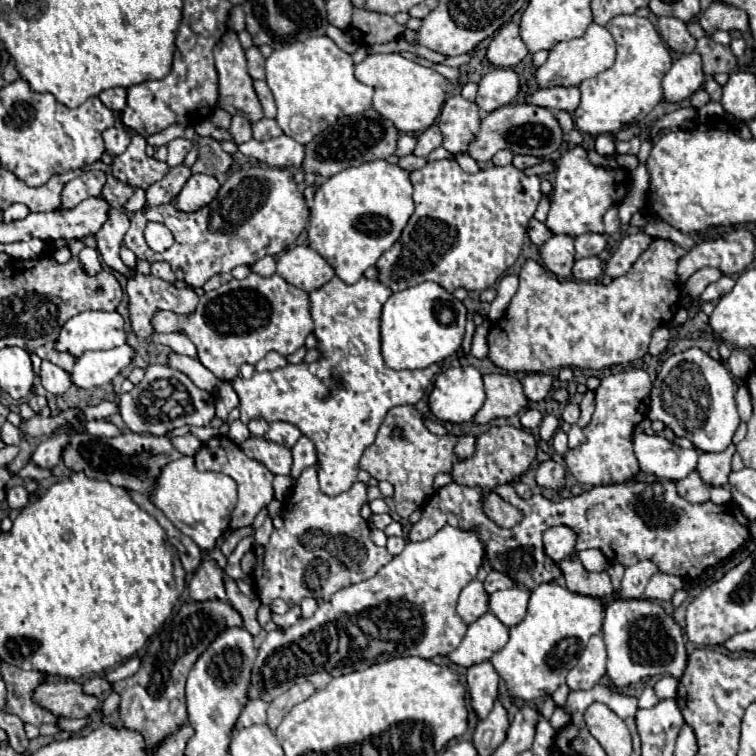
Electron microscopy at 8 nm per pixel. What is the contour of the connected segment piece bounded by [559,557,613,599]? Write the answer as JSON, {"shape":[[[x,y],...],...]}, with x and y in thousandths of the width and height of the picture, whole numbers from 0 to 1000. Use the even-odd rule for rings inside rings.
{"shape":[[[763,737],[742,742],[739,750],[747,761],[750,779],[758,784],[787,790],[787,792],[798,792],[798,790],[806,790],[811,784],[806,761],[800,755],[798,758],[779,758]]]}

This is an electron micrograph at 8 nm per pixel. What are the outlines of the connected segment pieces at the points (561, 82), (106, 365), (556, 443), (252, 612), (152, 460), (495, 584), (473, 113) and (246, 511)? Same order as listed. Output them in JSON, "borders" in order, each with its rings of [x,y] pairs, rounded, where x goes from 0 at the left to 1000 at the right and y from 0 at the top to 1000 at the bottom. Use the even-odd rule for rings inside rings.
{"borders":[[[[782,30],[769,49],[755,52],[755,54],[742,54],[731,65],[726,65],[726,75],[708,94],[708,104],[710,104],[713,118],[766,112],[769,107],[782,104],[782,102],[798,97],[800,91],[806,91],[811,86],[811,81],[813,81],[813,54],[811,54],[808,44],[800,36]]],[[[160,456],[144,464],[118,464],[102,472],[99,485],[91,496],[97,509],[107,515],[134,512],[139,507],[147,507],[157,496],[157,491],[165,491],[176,472],[179,467],[171,456]]],[[[738,567],[733,577],[730,578],[730,590],[737,601],[746,604],[750,599],[751,591],[751,578],[747,571]]],[[[300,766],[298,769],[298,779],[300,779],[300,795],[319,811],[321,821],[324,821],[324,832],[339,841],[343,835],[347,833],[345,827],[340,824],[340,806],[345,800],[343,790],[329,790],[329,787],[321,787],[313,776],[313,771],[308,766]]],[[[102,573],[99,578],[91,581],[89,591],[83,594],[83,612],[94,623],[107,623],[120,634],[144,636],[147,642],[176,647],[189,655],[200,652],[213,618],[218,618],[224,610],[231,610],[237,604],[239,599],[226,589],[224,581],[205,575],[184,575],[184,573],[163,573],[149,581]]],[[[647,755],[644,766],[639,769],[639,776],[642,776],[642,784],[644,784],[644,787],[649,787],[649,784],[657,782],[657,779],[671,779],[671,776],[679,776],[679,774],[681,774],[681,771],[679,771],[671,761],[657,758],[657,755]]],[[[597,126],[586,144],[583,152],[578,155],[578,165],[586,176],[586,194],[604,205],[618,197],[618,189],[626,187],[631,179],[636,163],[636,149],[626,134],[612,131],[610,126]]],[[[287,575],[287,578],[271,583],[269,591],[263,594],[263,599],[258,602],[258,615],[261,615],[263,623],[298,626],[313,639],[316,660],[313,660],[313,668],[311,668],[311,673],[306,679],[303,702],[311,702],[311,700],[319,700],[319,697],[329,697],[335,692],[337,681],[361,660],[361,644],[358,644],[361,626],[356,626],[356,620],[351,620],[351,615],[345,615],[343,610],[335,610],[335,607],[324,604],[324,599],[319,599],[319,594],[303,578]]]]}

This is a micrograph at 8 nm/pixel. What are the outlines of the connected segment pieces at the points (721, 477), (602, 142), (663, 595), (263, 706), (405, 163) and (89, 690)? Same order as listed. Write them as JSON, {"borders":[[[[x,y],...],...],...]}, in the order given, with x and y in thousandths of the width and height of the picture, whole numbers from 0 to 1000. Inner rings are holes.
{"borders":[[[[964,589],[954,599],[927,599],[922,612],[925,631],[943,644],[962,642],[962,631],[967,626],[967,602],[972,599],[972,589]]],[[[803,177],[792,179],[792,181],[787,184],[787,200],[790,200],[792,205],[816,205],[811,181]]],[[[866,758],[853,779],[853,790],[861,795],[888,795],[890,784],[906,774],[903,766],[880,761],[880,758]]],[[[332,925],[332,927],[324,933],[324,938],[321,938],[321,943],[319,943],[316,954],[313,954],[313,962],[319,964],[319,962],[351,956],[351,954],[353,954],[351,940],[353,940],[353,930],[351,930],[348,925]]],[[[536,205],[536,208],[530,208],[530,210],[528,210],[528,216],[525,216],[525,218],[528,218],[530,224],[536,224],[536,226],[541,226],[541,229],[544,229],[544,226],[549,226],[549,224],[557,224],[562,216],[565,216],[565,210],[560,210],[560,208]]],[[[126,894],[110,903],[111,917],[127,922],[132,922],[138,915],[146,914],[147,910],[147,905],[134,894]]]]}

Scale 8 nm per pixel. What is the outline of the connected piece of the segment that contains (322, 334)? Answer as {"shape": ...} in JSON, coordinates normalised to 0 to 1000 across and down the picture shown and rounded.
{"shape":[[[440,366],[425,382],[409,390],[411,422],[417,427],[417,446],[422,448],[425,475],[417,480],[393,480],[377,483],[374,488],[340,493],[332,501],[313,499],[308,507],[319,533],[319,557],[329,560],[335,554],[351,554],[353,560],[377,557],[390,562],[398,575],[409,578],[419,594],[419,618],[422,618],[422,644],[430,655],[440,657],[459,649],[472,636],[475,607],[480,597],[496,583],[499,567],[509,554],[509,546],[522,536],[549,536],[565,517],[570,501],[578,496],[581,483],[567,483],[552,491],[520,491],[509,483],[504,472],[504,443],[501,443],[501,422],[504,406],[517,393],[517,382],[509,380],[499,369],[478,366],[470,377],[454,374],[448,366]]]}

